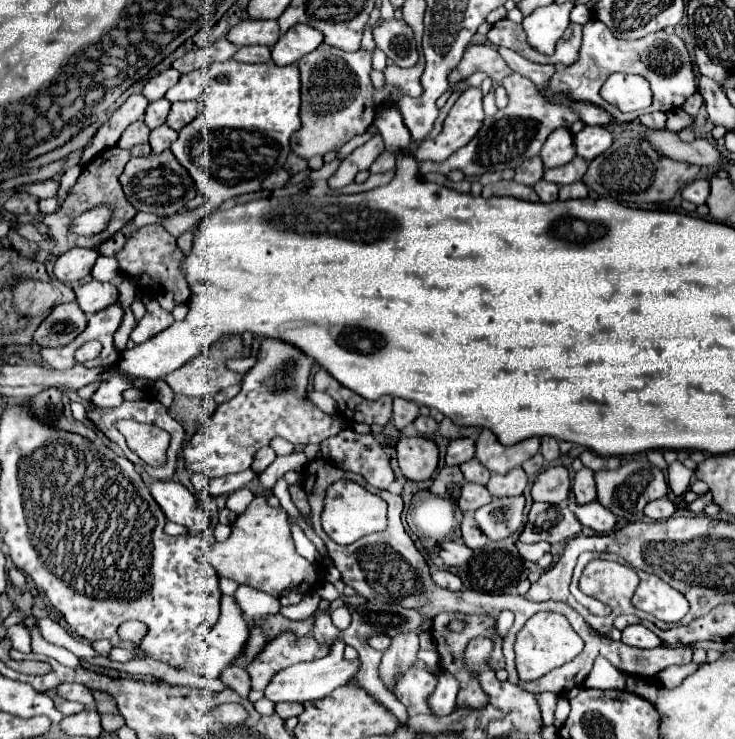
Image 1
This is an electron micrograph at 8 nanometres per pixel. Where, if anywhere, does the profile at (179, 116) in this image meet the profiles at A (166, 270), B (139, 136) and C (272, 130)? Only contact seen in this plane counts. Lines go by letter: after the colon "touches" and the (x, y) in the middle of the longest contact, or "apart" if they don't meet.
A: apart
B: apart
C: touches (188, 122)

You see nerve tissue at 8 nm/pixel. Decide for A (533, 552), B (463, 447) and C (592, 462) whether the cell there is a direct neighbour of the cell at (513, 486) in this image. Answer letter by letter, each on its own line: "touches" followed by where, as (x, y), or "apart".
A: apart
B: apart
C: apart

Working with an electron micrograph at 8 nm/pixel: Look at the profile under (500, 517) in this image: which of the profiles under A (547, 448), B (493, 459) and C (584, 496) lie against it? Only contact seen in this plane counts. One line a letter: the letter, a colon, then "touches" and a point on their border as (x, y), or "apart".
A: apart
B: apart
C: apart

